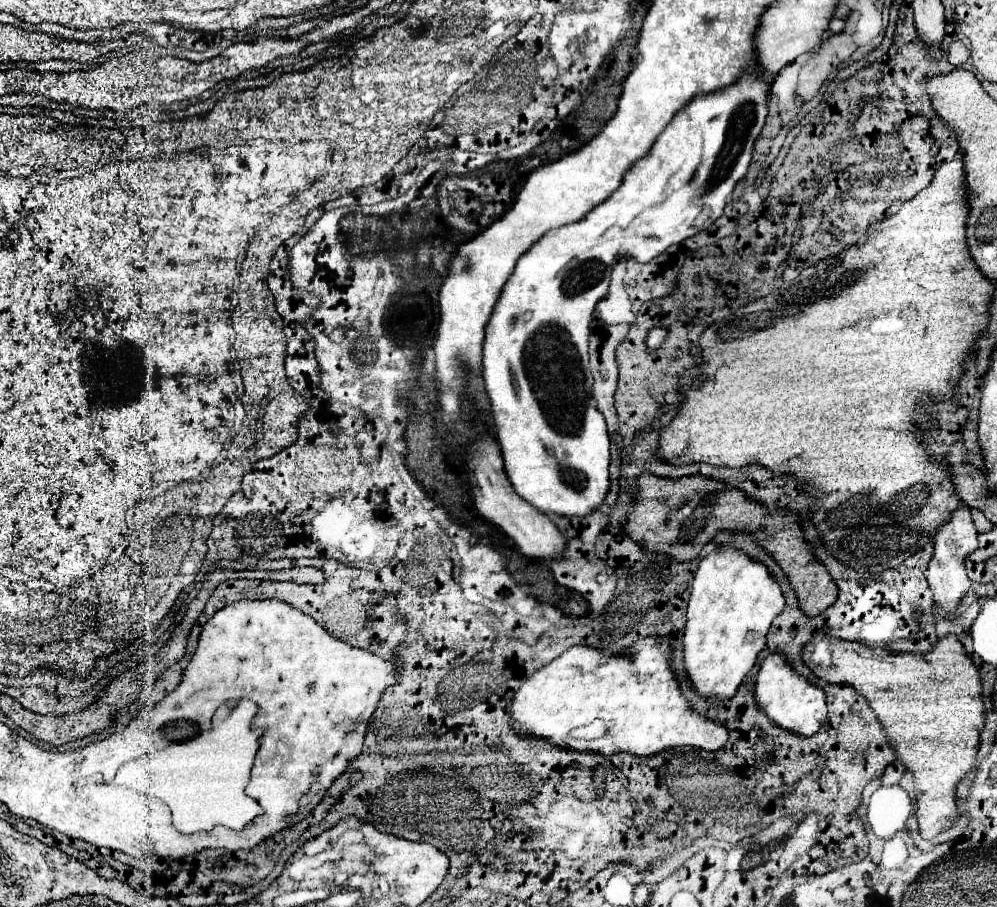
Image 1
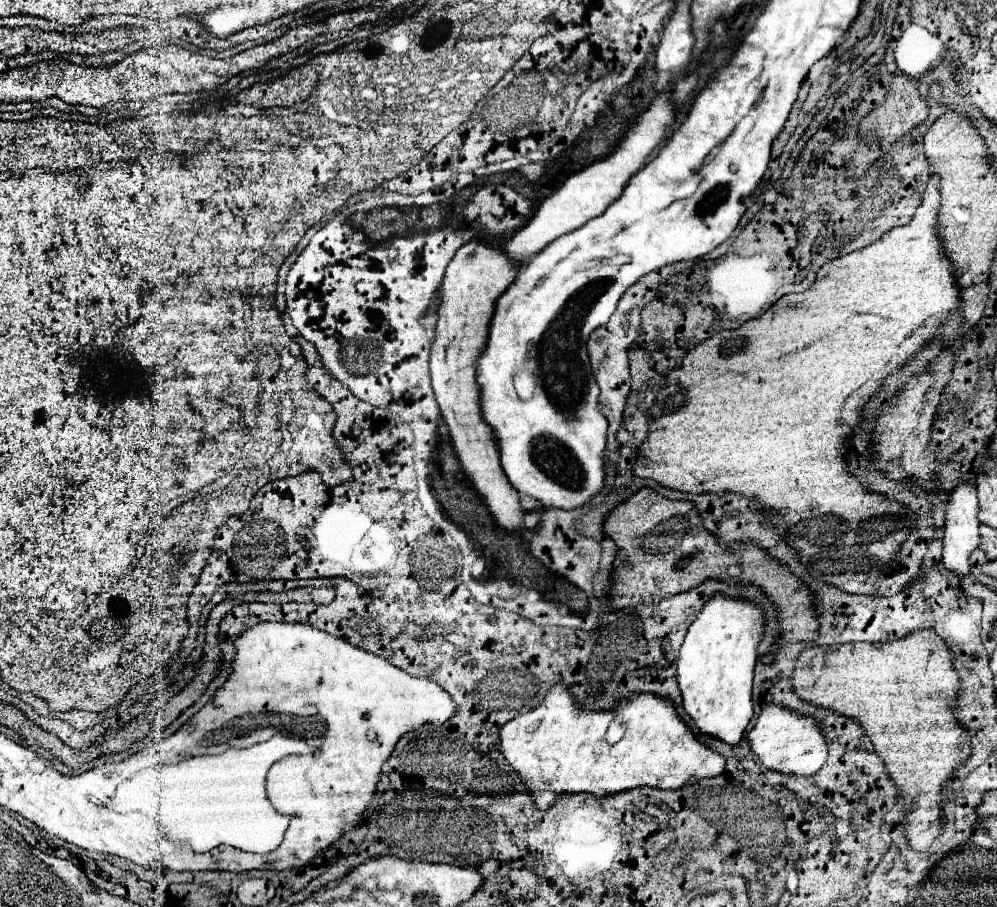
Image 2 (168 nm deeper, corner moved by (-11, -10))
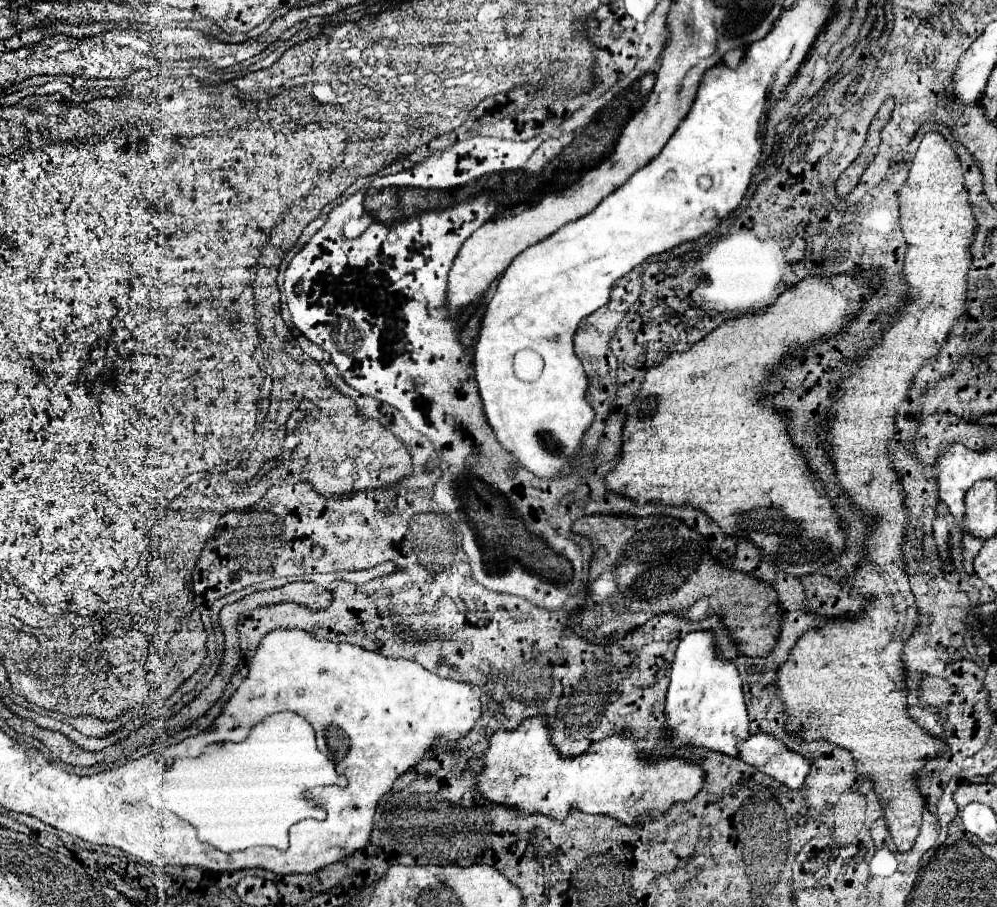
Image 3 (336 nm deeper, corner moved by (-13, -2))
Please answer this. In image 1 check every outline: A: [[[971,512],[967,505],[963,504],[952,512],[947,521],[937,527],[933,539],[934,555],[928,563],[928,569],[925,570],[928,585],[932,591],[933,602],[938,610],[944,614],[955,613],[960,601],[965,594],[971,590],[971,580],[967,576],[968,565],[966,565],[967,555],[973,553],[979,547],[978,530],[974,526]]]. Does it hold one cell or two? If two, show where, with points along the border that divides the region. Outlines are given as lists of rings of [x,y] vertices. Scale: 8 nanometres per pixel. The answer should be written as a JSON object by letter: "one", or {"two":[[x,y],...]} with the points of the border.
{"A":"one"}

